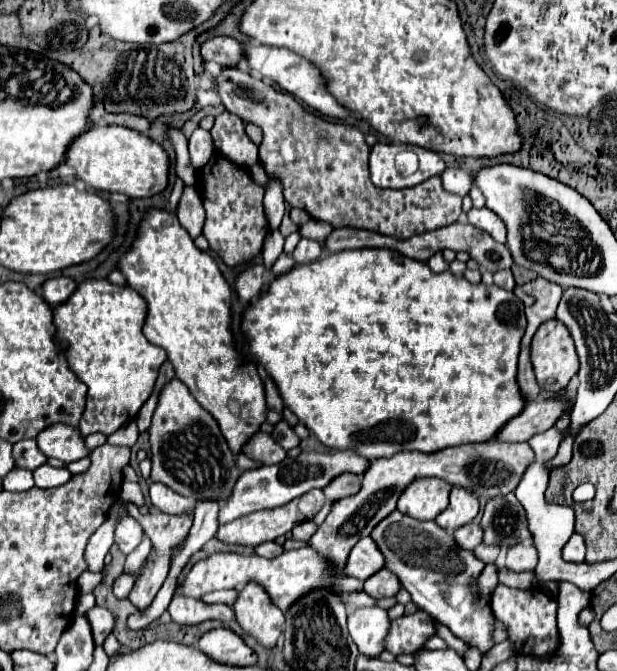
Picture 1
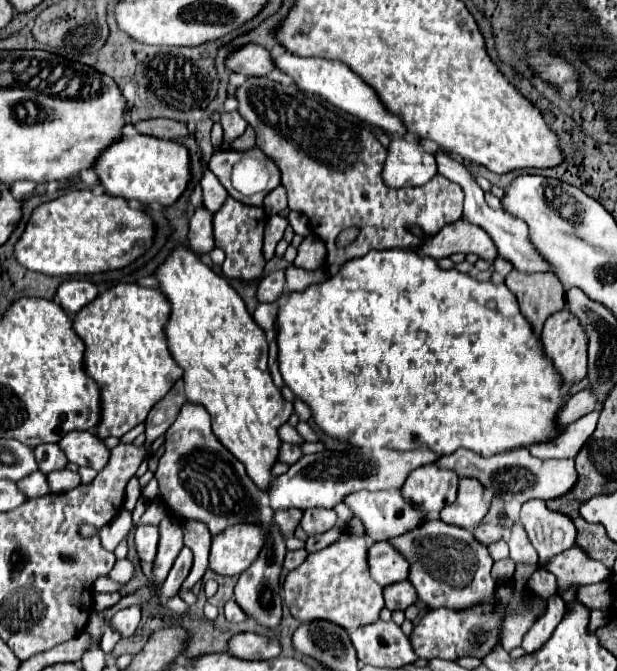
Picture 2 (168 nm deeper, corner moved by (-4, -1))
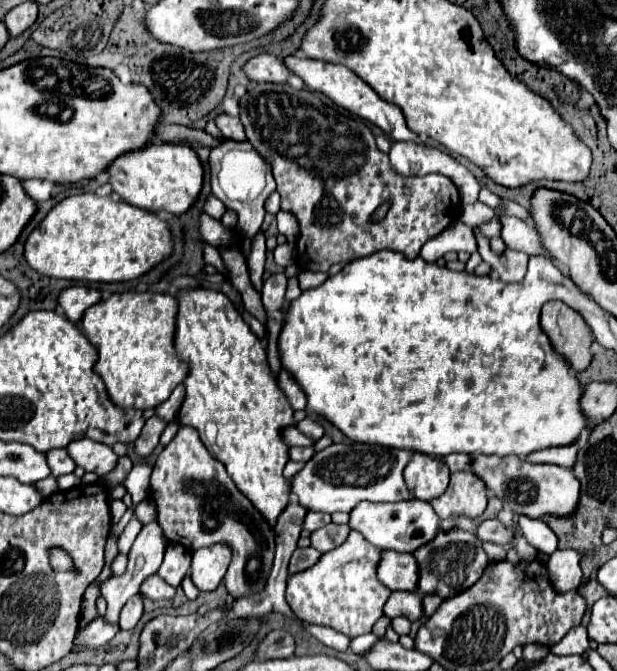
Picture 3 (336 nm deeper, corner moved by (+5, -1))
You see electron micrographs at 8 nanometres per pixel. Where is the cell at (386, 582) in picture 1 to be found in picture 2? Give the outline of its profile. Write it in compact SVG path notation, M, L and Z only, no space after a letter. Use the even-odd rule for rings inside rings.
M402 581L396 585L388 585L384 587L384 599L386 599L386 607L390 611L406 611L410 605L414 605L418 601L416 597L416 589L410 581Z

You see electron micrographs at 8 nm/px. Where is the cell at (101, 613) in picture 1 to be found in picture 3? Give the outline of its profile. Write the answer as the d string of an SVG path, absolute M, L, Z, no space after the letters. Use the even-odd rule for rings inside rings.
M135 595L135 597L131 597L131 601L127 601L123 605L119 627L121 629L133 629L137 625L137 621L141 619L141 615L143 615L143 603L141 603L141 597Z

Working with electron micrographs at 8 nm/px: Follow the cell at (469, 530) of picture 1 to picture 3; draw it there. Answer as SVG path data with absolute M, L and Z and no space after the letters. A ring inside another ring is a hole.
M485 519L479 527L477 527L477 537L481 541L491 541L491 543L501 543L501 545L509 545L513 541L513 529L501 525L497 519Z

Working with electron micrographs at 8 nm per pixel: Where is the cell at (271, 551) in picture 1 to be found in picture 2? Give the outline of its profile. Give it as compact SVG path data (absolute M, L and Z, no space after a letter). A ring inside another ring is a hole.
M300 549L300 551L288 551L288 553L286 553L286 559L284 559L284 569L288 569L288 571L296 569L298 565L304 563L306 557L308 557L308 551L306 551L306 549Z

